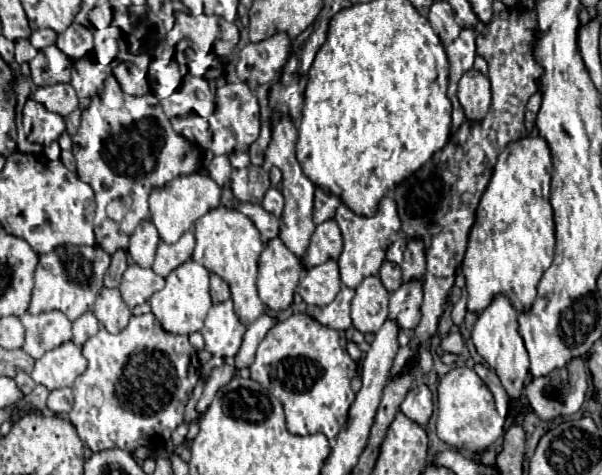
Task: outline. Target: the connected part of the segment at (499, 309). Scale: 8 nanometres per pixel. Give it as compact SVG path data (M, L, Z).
M497 294L493 298L493 302L477 316L471 338L473 338L477 354L489 364L491 370L497 372L507 394L511 398L519 398L521 390L525 386L525 380L529 376L529 354L527 354L523 338L517 330L517 310L513 308L513 304L509 302L509 298L505 294Z

